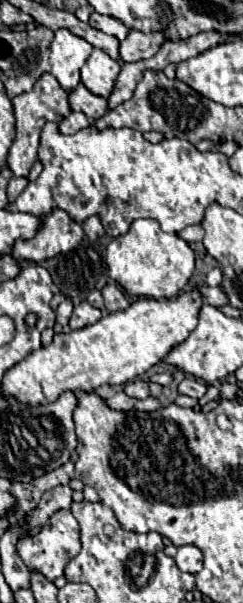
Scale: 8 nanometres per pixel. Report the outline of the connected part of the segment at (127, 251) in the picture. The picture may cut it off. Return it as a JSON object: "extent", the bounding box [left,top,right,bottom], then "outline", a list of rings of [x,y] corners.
{"extent":[106,219,195,297],"outline":[[[152,219],[132,221],[128,233],[118,235],[106,247],[110,277],[134,297],[174,297],[195,270],[195,254],[190,245],[176,233],[164,233]]]}

